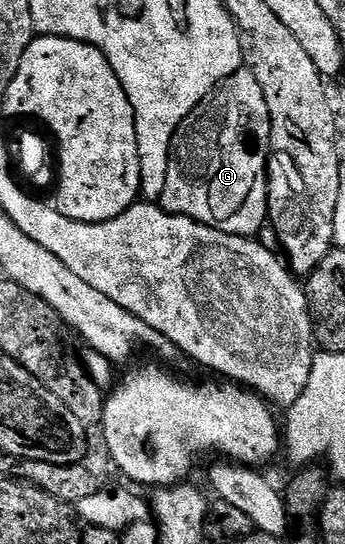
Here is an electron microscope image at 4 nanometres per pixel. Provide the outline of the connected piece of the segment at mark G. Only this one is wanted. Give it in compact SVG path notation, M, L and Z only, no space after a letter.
M245 69L232 73L210 91L184 117L176 129L168 157L168 177L164 180L164 193L160 205L168 213L195 219L197 223L220 229L229 235L254 237L268 223L268 181L266 167L270 164L270 114L264 89L256 77Z

